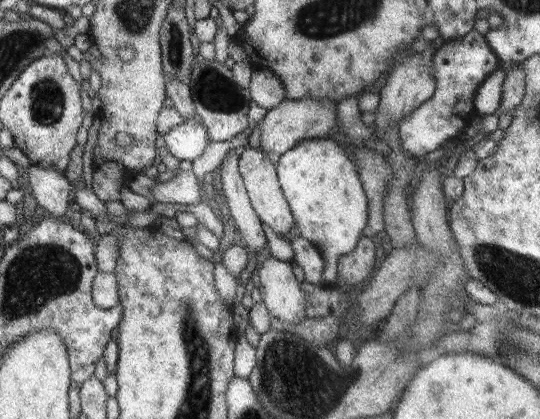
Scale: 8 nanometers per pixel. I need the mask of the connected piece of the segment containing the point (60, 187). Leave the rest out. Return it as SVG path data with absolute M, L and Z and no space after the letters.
M30 165L27 178L41 213L58 219L73 216L74 209L67 202L72 186L63 173Z

